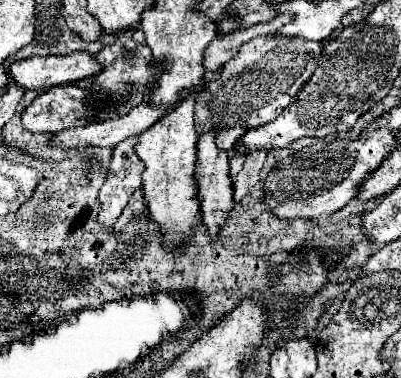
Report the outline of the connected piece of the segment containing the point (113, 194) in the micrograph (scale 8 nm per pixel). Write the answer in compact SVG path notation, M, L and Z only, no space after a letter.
M136 136L122 140L114 148L114 156L108 166L108 176L98 194L98 222L106 228L112 228L116 224L132 192L140 188L140 172L144 170L144 164L140 164L140 158L132 150L132 144L136 144Z

